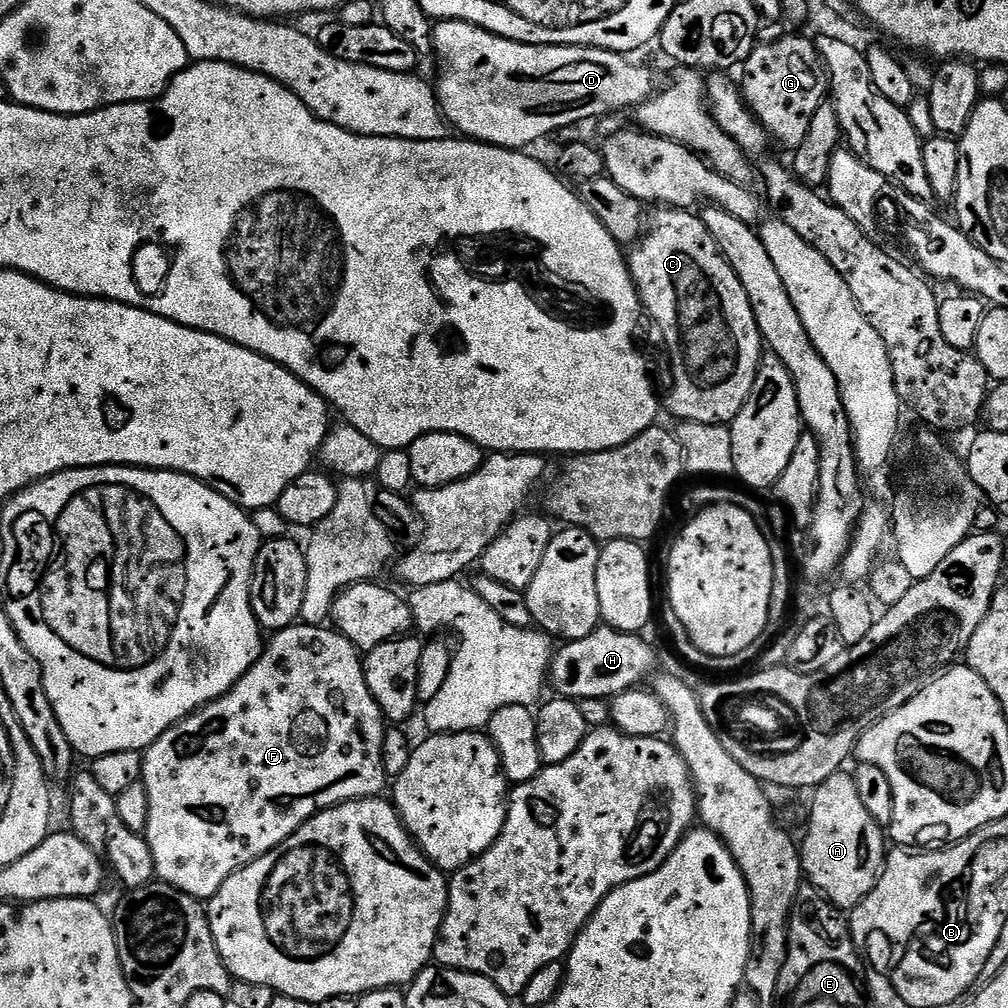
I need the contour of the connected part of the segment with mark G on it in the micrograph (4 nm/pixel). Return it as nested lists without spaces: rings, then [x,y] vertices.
[[[787,34],[769,44],[757,43],[744,61],[742,71],[744,102],[765,132],[787,150],[802,146],[802,138],[806,138],[806,130],[810,130],[810,122],[814,122],[814,113],[830,92],[828,73],[816,48],[816,40]]]

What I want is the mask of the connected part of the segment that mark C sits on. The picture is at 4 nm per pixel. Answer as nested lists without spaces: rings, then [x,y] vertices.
[[[661,207],[656,213],[651,213],[646,224],[646,231],[641,235],[635,244],[631,245],[627,253],[628,269],[632,275],[633,282],[640,295],[640,303],[643,311],[652,315],[654,323],[660,327],[660,332],[664,335],[664,344],[668,347],[668,356],[672,359],[672,393],[668,396],[668,412],[676,419],[676,422],[691,422],[693,424],[722,424],[731,425],[736,415],[742,410],[746,398],[750,398],[750,390],[754,386],[754,378],[760,369],[762,359],[762,337],[758,330],[758,322],[754,318],[754,310],[750,306],[750,298],[730,262],[720,253],[720,248],[714,242],[710,230],[706,230],[703,219],[695,211],[674,207]]]

